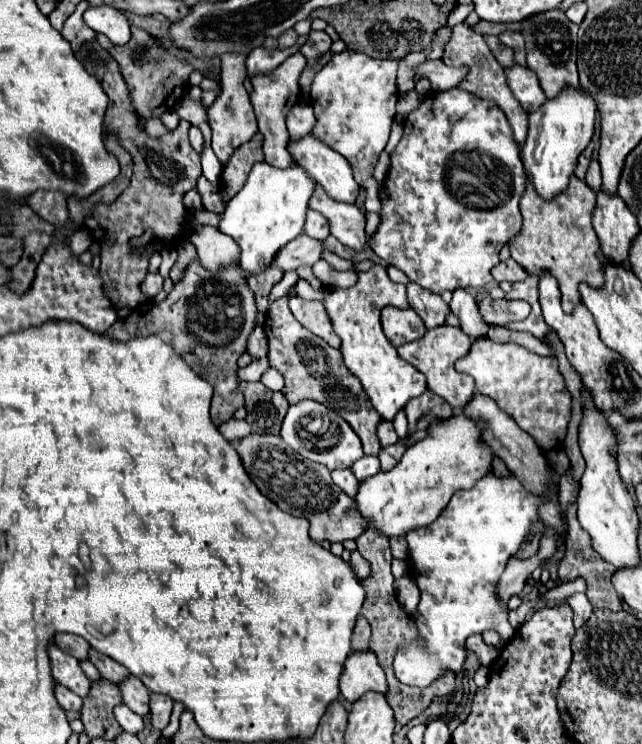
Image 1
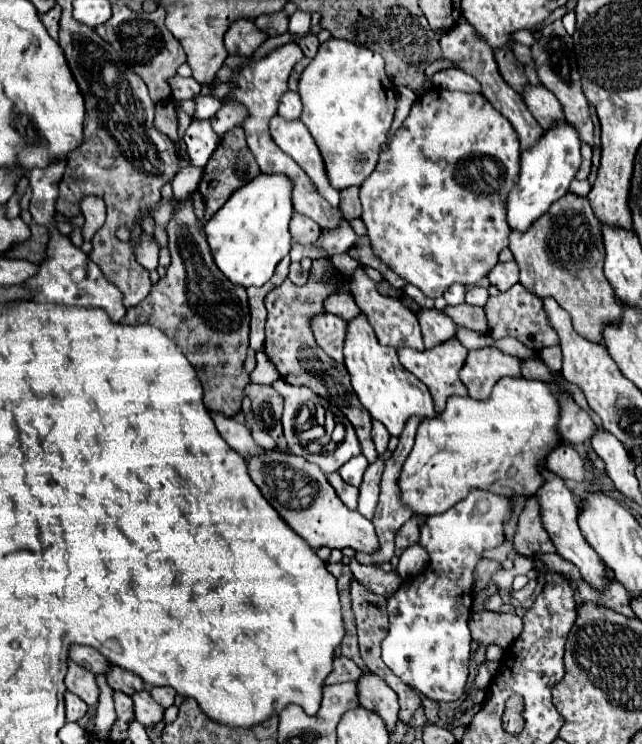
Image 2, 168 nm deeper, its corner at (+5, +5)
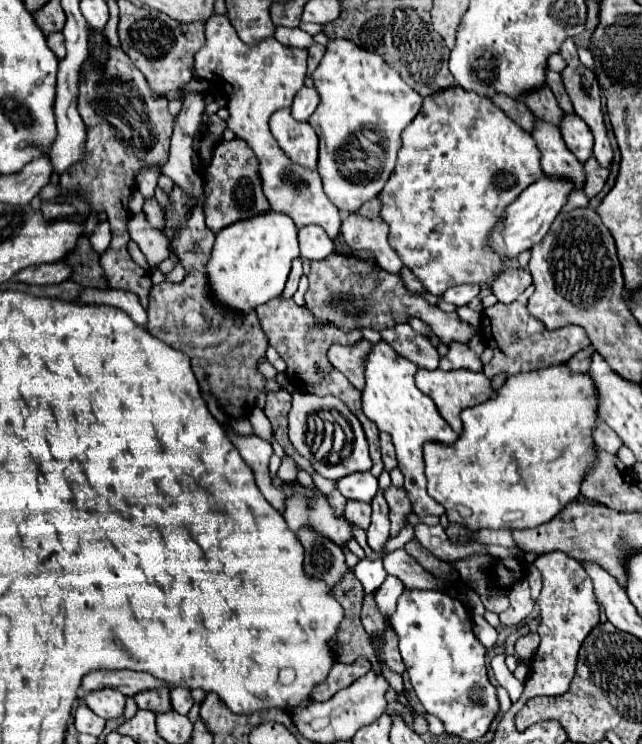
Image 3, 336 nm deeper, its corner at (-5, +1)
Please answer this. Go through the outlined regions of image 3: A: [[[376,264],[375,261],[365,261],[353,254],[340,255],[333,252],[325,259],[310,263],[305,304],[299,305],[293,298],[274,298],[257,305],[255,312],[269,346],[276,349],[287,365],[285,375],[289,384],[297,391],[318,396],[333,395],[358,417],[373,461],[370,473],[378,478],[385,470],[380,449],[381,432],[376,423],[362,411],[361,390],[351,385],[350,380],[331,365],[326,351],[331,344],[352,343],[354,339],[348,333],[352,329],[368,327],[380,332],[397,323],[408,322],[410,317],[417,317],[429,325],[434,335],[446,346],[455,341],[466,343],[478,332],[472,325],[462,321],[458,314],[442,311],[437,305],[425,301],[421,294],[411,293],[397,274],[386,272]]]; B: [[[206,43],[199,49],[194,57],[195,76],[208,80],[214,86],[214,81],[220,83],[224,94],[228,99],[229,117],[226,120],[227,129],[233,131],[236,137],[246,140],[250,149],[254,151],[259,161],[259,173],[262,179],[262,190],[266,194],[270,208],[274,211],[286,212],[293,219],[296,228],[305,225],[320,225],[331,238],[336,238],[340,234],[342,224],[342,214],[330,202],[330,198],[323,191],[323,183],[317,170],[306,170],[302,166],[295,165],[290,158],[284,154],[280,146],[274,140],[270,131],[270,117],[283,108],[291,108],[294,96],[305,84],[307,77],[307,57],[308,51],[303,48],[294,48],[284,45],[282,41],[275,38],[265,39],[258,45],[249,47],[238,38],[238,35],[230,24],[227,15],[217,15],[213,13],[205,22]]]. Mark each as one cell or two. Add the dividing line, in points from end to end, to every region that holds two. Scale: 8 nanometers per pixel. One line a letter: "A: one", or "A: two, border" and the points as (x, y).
A: two, border (305, 303), (321, 321), (336, 323), (347, 332)
B: one

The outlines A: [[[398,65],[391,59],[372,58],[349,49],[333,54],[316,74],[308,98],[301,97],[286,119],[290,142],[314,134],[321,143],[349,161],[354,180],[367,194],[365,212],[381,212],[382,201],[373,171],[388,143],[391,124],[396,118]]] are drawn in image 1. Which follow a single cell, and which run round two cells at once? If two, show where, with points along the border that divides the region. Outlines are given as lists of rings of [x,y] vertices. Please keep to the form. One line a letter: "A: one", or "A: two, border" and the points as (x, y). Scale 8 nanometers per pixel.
A: two, border (308, 97), (315, 118), (312, 133)

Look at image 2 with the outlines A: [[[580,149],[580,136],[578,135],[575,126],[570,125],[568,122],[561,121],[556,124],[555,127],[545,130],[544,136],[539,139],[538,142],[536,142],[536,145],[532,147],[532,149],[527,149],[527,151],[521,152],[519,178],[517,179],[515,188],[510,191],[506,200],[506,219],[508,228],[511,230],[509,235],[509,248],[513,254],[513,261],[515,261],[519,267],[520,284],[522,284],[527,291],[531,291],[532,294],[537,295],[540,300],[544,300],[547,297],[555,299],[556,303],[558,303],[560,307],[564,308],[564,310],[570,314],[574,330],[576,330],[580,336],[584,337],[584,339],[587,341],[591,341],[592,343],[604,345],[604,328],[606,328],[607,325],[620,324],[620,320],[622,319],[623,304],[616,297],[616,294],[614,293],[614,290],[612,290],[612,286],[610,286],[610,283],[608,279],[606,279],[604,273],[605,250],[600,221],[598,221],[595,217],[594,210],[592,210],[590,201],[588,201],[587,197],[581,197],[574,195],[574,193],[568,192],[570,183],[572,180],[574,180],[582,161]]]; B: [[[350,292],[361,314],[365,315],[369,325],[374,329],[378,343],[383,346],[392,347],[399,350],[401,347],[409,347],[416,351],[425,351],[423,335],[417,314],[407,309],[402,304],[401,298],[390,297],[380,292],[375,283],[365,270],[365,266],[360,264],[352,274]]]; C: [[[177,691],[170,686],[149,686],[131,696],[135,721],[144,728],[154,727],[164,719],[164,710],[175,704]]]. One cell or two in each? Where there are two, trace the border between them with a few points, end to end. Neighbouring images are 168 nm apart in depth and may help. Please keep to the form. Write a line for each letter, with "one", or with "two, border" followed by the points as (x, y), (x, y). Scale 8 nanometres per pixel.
A: two, border (567, 191), (525, 231), (511, 231)
B: one
C: two, border (148, 689), (149, 694), (164, 709)

